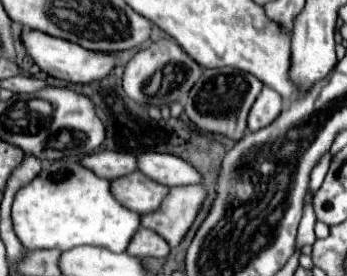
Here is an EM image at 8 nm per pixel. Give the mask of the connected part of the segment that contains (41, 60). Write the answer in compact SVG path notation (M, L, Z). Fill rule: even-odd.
M23 30L21 32L21 40L23 46L27 50L27 54L31 56L31 60L49 76L65 80L65 82L75 82L75 84L87 84L93 80L101 80L103 76L107 76L113 68L115 68L115 58L111 54L103 54L103 52L91 52L85 50L73 42L49 36L45 32L33 32L33 30Z

